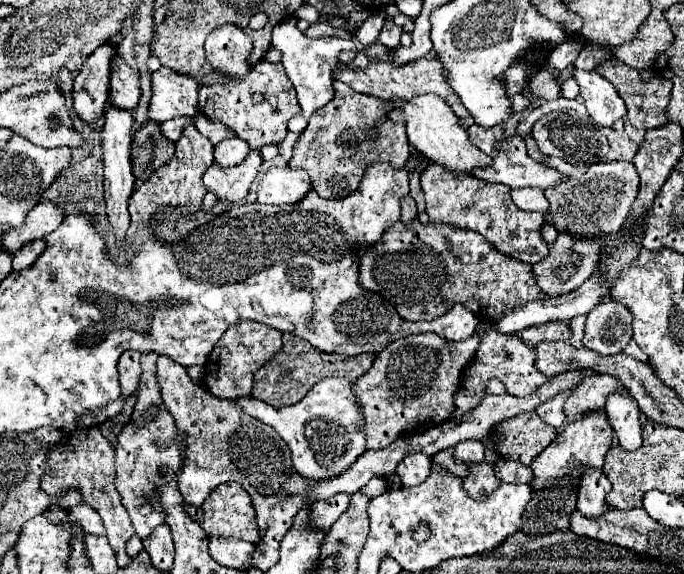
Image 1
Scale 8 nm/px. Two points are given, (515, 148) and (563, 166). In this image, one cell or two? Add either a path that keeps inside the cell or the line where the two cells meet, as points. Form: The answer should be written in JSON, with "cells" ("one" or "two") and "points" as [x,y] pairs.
{"cells":"two","points":[[524,137],[526,150],[531,159],[547,167],[558,169],[567,176],[564,185],[544,190]]}

